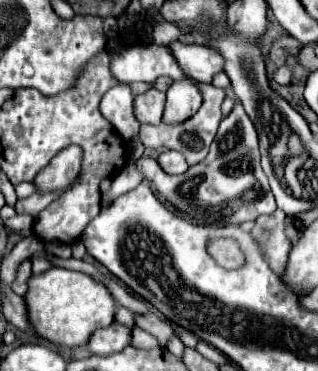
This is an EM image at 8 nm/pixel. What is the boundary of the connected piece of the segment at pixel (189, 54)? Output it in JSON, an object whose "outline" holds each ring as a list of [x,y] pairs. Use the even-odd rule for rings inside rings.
{"outline":[[[173,43],[169,49],[171,55],[177,59],[179,67],[183,69],[183,73],[201,83],[211,83],[213,75],[223,71],[225,67],[223,55],[215,53],[215,49],[211,47]]]}

